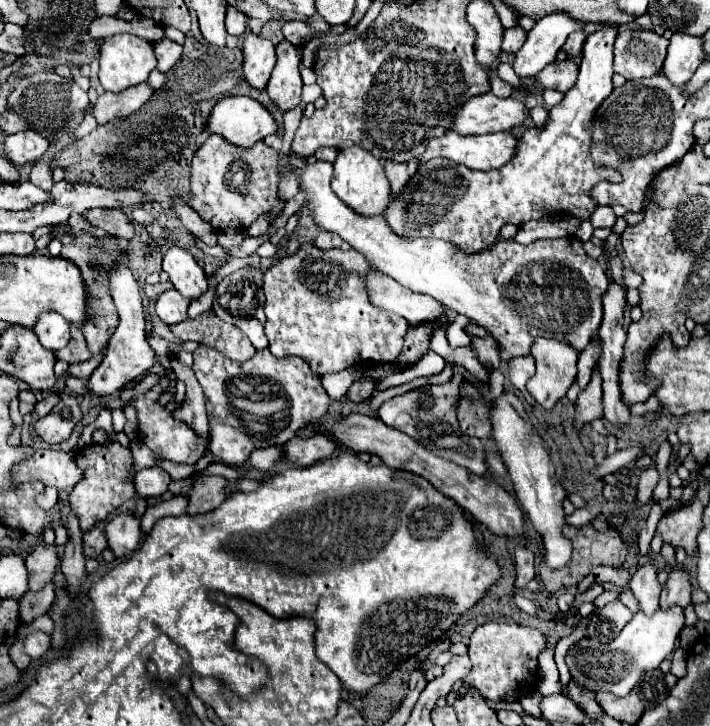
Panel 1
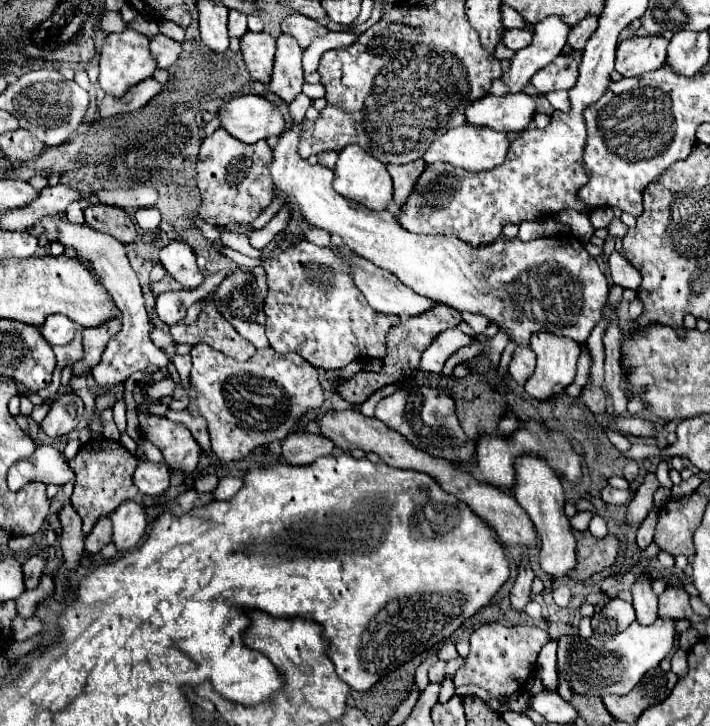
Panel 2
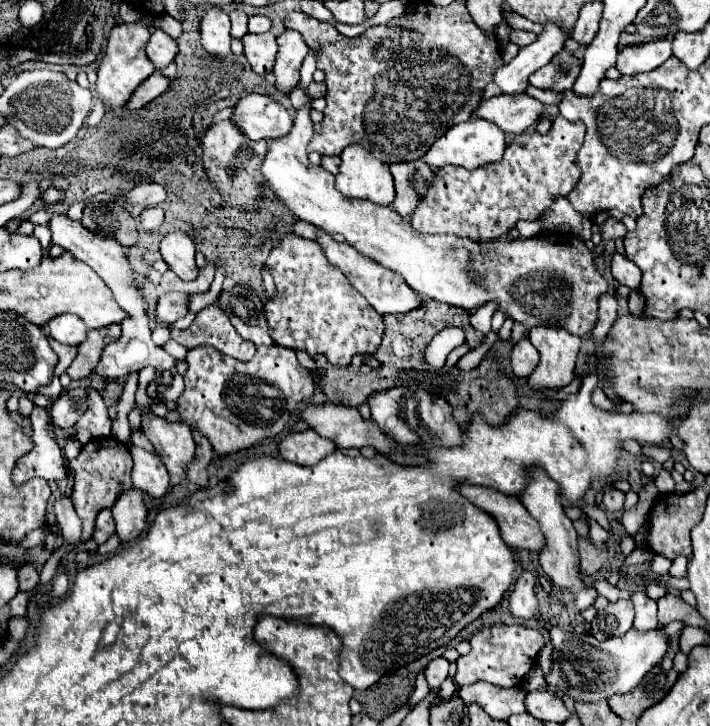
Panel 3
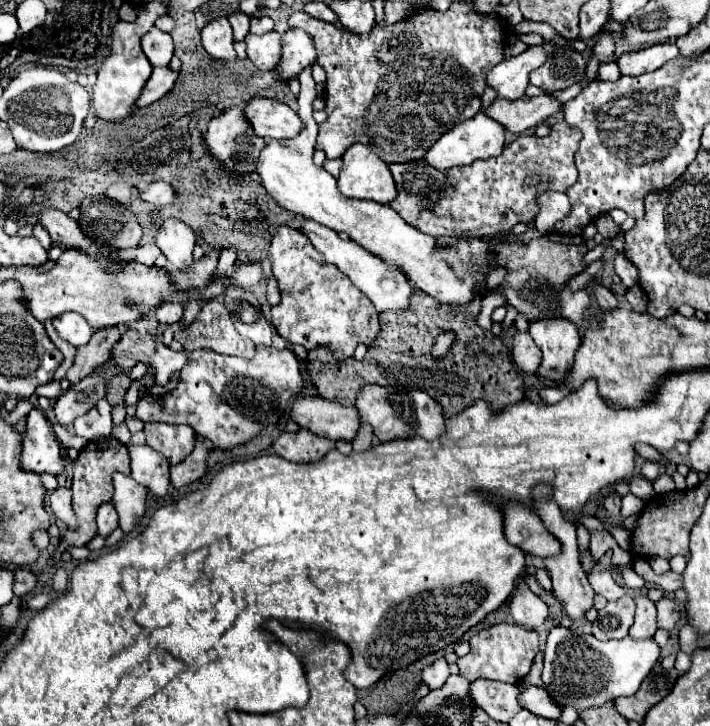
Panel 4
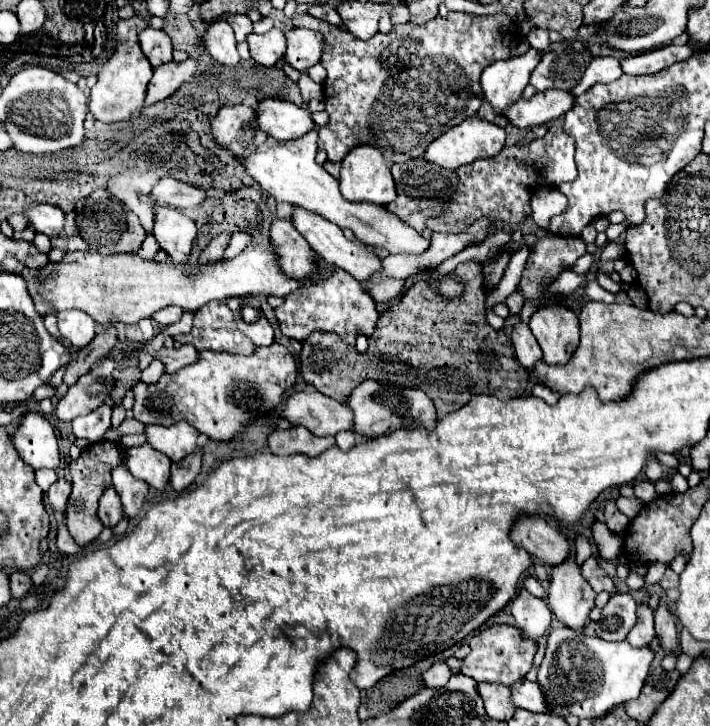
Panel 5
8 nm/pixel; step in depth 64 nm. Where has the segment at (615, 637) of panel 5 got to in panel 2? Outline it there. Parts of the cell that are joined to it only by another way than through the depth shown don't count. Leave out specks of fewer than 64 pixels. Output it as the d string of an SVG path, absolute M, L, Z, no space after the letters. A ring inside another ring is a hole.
M612 598L600 612L592 616L592 630L596 640L610 640L612 636L620 634L634 622L634 608L632 604Z

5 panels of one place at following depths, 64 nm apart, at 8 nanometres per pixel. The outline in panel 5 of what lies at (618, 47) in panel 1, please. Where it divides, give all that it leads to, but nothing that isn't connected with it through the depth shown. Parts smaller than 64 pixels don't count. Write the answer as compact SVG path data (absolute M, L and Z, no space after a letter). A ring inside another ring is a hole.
M668 44L650 52L642 52L636 56L626 56L620 60L620 66L624 70L624 74L632 74L632 76L640 76L640 74L656 74L668 66L672 66L672 62L680 62L690 58L692 48L690 46L678 46L678 44Z

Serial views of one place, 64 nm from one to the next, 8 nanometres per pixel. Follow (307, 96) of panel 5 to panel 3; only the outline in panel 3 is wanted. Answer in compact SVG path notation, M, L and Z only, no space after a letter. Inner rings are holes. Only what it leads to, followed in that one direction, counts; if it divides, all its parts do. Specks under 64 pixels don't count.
M310 50L308 56L304 58L304 64L302 64L302 80L300 80L302 88L306 88L312 82L314 70L316 70L316 50ZM304 106L297 112L290 134L272 140L272 146L262 164L262 174L268 180L268 186L290 208L292 214L296 214L300 220L308 224L326 230L328 234L342 234L344 240L350 246L354 246L360 254L372 258L384 268L402 274L406 284L424 298L446 302L464 310L476 310L488 302L496 302L498 310L504 312L506 318L524 324L526 332L536 326L554 326L554 328L562 326L574 336L584 336L594 328L598 318L598 298L606 294L608 284L600 276L592 252L586 248L586 244L580 238L576 238L572 232L556 232L556 234L550 232L528 240L520 240L520 238L508 240L502 236L492 242L472 242L468 238L458 238L458 236L420 234L412 230L410 224L390 206L376 206L372 202L346 198L334 188L334 174L330 174L322 166L310 164L306 154L306 144L312 136L312 120L308 116L308 110L310 106Z

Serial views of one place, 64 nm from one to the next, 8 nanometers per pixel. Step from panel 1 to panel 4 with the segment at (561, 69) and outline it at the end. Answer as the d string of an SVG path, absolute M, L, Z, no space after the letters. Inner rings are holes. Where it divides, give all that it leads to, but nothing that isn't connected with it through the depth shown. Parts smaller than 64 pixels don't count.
M560 46L544 66L536 68L530 74L530 84L548 92L564 90L576 84L584 76L584 70L586 70L584 56L568 46Z

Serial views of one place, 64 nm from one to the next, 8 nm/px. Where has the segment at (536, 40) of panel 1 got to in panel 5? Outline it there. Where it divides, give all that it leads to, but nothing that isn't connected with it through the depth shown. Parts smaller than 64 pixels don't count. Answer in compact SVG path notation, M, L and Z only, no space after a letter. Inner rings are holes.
M528 50L522 56L494 62L482 72L482 90L484 98L492 104L496 112L502 112L506 106L514 104L524 88L528 86L530 74L540 62L538 50Z

